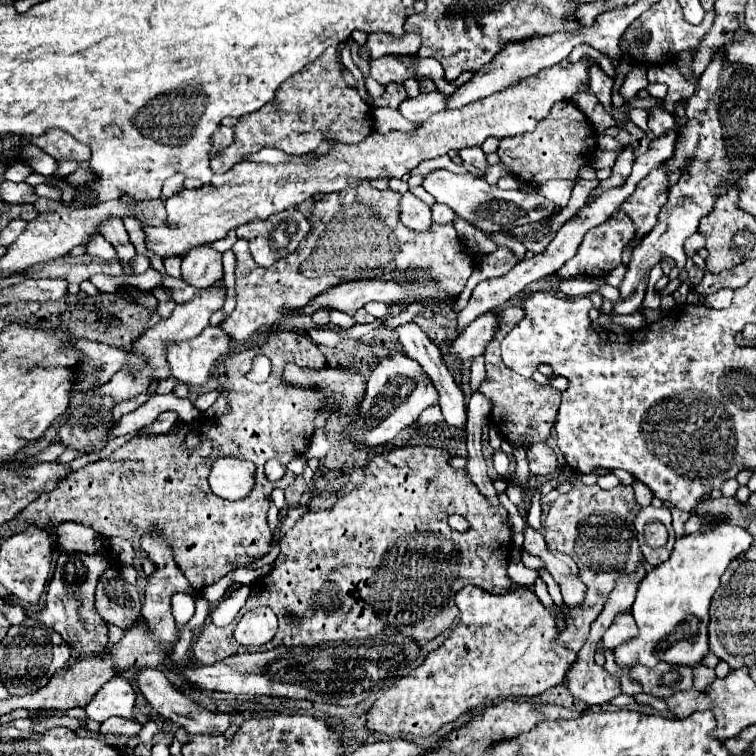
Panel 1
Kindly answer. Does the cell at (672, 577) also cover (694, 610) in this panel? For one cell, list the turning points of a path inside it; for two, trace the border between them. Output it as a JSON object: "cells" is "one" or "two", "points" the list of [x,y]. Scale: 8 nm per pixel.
{"cells":"one","points":[[688,591]]}

